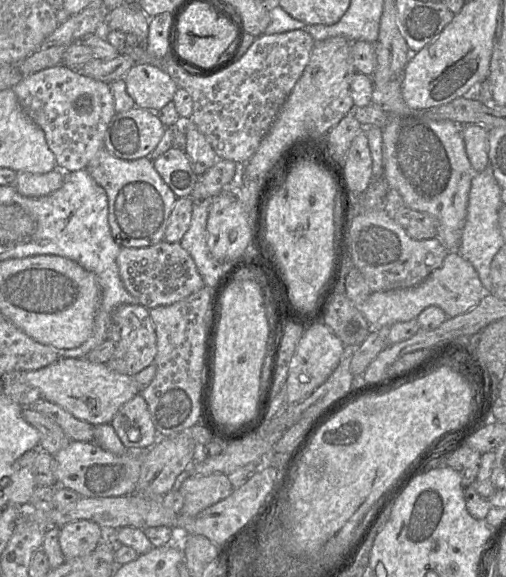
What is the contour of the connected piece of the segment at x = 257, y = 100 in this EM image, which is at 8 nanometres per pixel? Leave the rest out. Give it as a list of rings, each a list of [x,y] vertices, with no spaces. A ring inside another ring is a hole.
[[[306,29],[255,37],[247,52],[229,68],[212,77],[191,76],[184,72],[166,54],[164,60],[149,59],[145,44],[131,46],[125,44],[122,53],[131,56],[136,63],[150,63],[160,66],[173,79],[179,88],[189,92],[193,100],[193,113],[190,122],[205,136],[211,144],[217,159],[227,159],[244,165],[258,149],[262,139],[270,130],[281,107],[291,93],[296,82],[306,68],[315,41]]]

